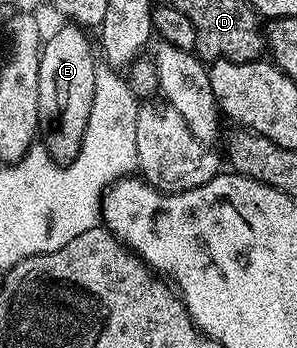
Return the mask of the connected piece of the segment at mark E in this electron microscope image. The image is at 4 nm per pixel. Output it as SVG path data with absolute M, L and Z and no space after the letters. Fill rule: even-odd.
M74 23L63 26L42 42L39 50L39 127L41 143L49 151L52 161L72 161L81 151L89 111L93 111L97 53L91 50L91 41L84 30ZM96 57L96 61L95 61Z

